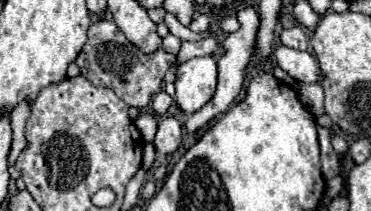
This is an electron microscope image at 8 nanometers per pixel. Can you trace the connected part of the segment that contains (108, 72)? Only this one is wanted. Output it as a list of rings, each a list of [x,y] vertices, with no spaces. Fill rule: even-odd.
[[[98,21],[88,29],[88,41],[76,57],[76,65],[80,73],[96,87],[112,89],[120,99],[124,99],[130,107],[146,109],[152,101],[152,95],[160,91],[162,81],[176,55],[166,53],[162,47],[154,53],[144,53],[136,45],[132,45],[124,33],[116,27],[114,21]],[[88,63],[88,65],[86,65]]]

